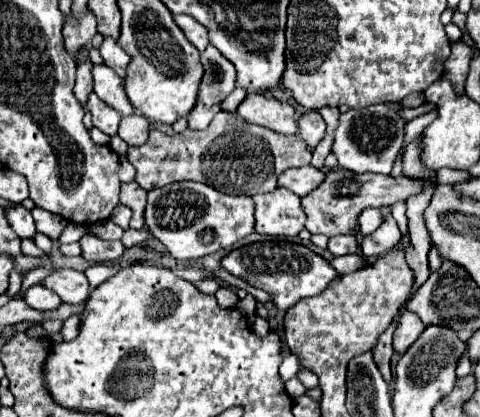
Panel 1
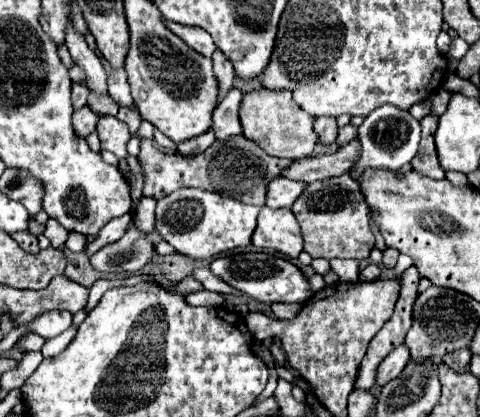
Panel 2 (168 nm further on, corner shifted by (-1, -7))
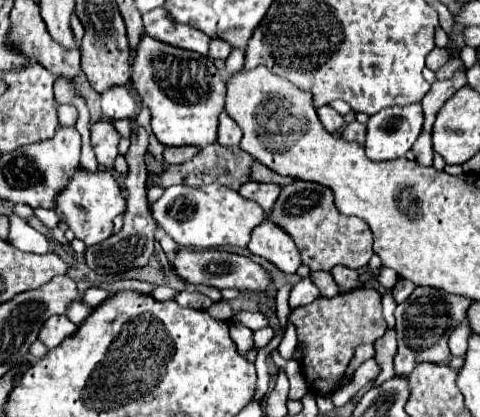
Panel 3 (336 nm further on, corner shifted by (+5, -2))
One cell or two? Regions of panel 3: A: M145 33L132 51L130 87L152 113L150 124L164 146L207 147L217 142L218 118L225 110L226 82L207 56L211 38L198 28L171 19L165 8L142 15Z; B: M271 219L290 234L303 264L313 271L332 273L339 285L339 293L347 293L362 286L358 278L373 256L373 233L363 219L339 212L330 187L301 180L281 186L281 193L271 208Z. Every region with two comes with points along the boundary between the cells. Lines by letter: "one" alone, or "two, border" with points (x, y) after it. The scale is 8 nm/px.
A: two, border (145, 32), (160, 41), (193, 50), (206, 56)
B: two, border (330, 271), (339, 263), (361, 271)

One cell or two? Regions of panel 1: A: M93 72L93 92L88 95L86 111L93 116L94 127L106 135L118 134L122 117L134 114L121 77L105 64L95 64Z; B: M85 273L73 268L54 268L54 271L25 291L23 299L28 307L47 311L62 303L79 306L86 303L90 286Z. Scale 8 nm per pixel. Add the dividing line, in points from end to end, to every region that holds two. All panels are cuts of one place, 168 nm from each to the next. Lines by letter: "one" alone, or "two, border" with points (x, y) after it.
A: two, border (93, 92), (108, 104), (122, 116)
B: two, border (41, 284), (50, 288), (62, 302)

